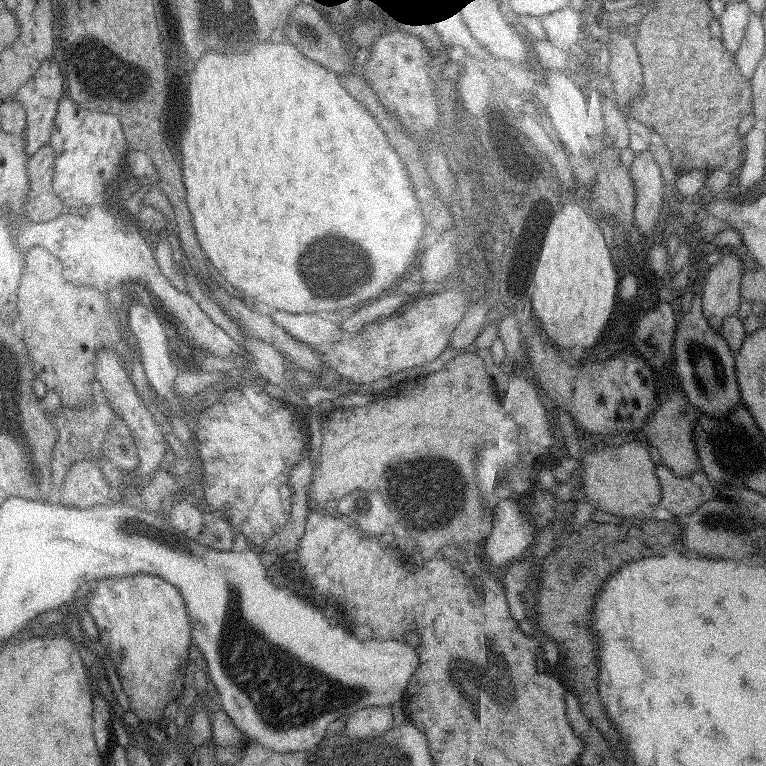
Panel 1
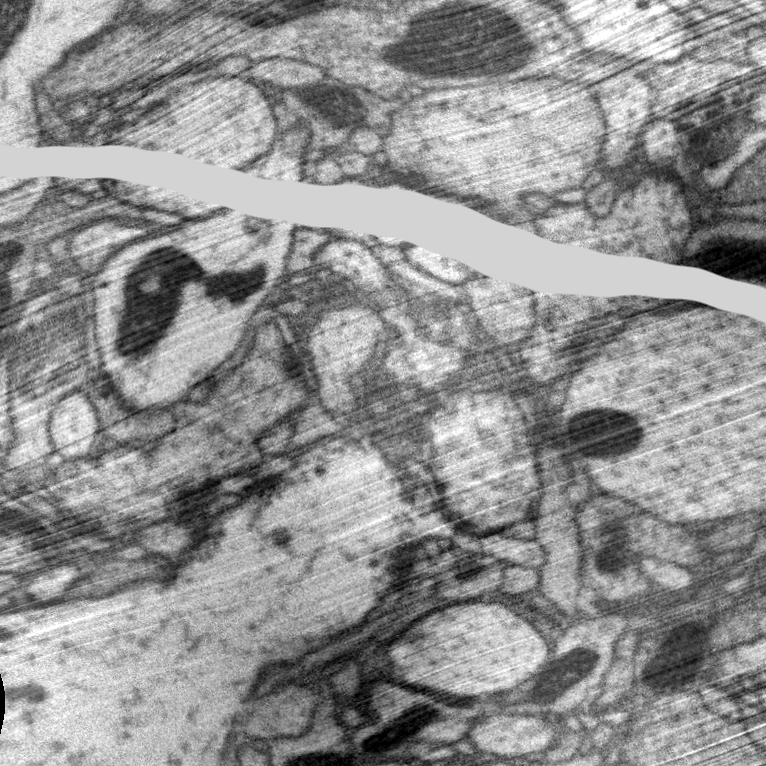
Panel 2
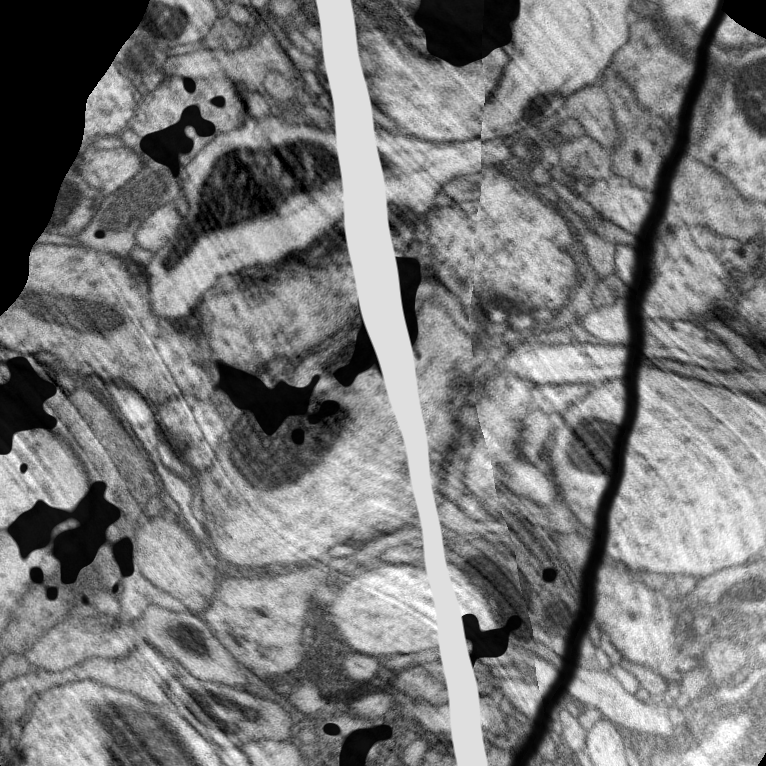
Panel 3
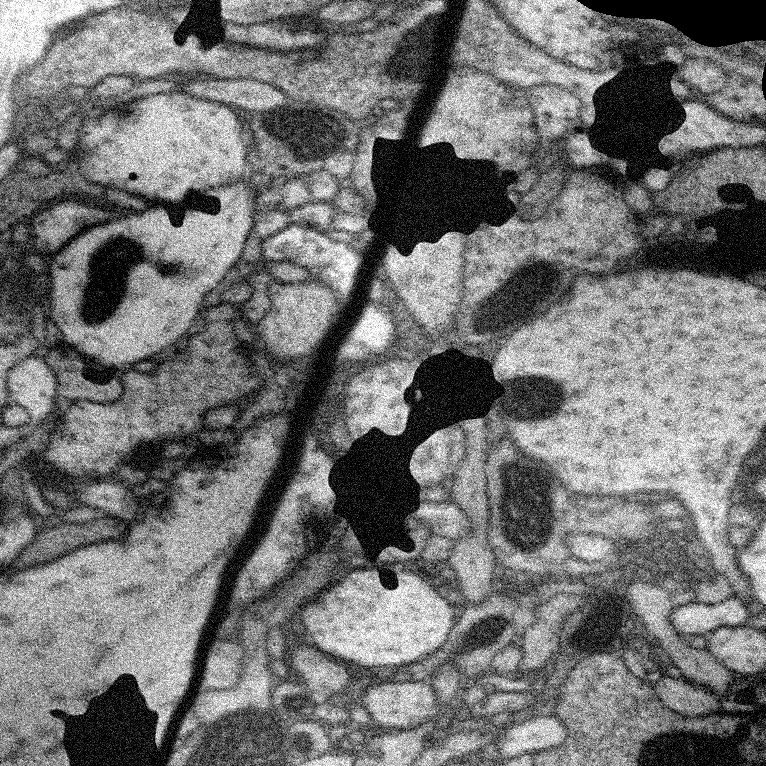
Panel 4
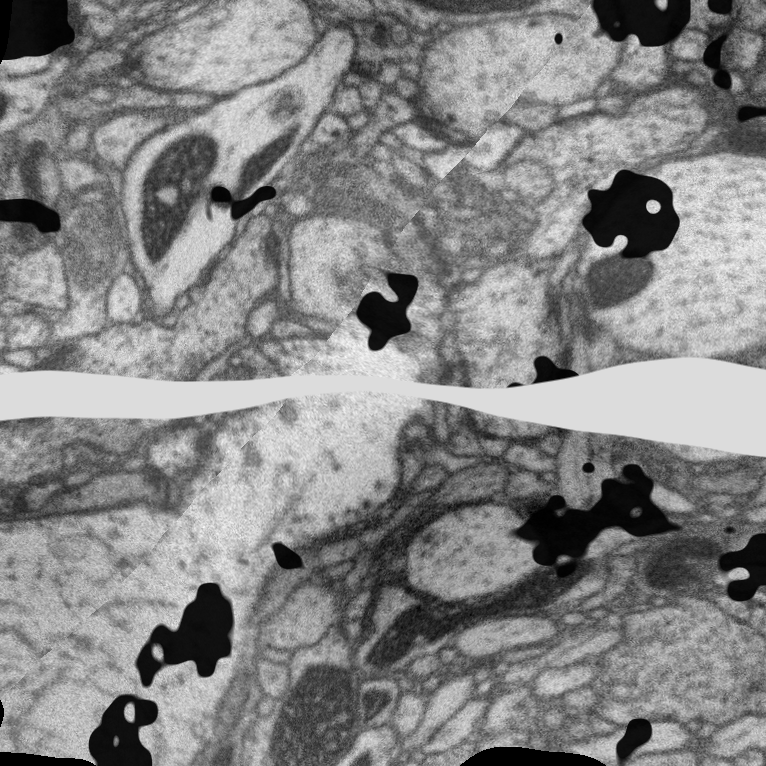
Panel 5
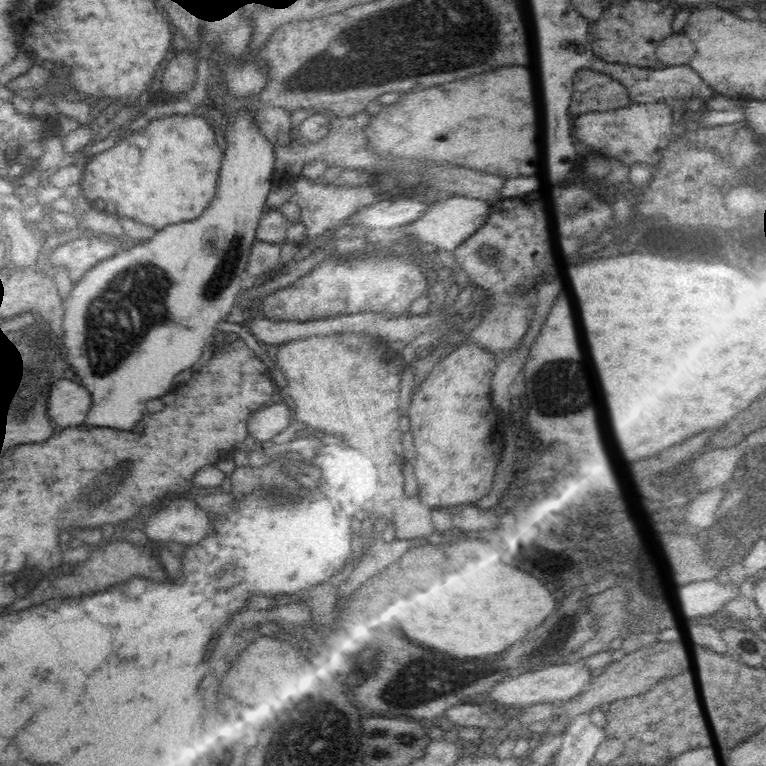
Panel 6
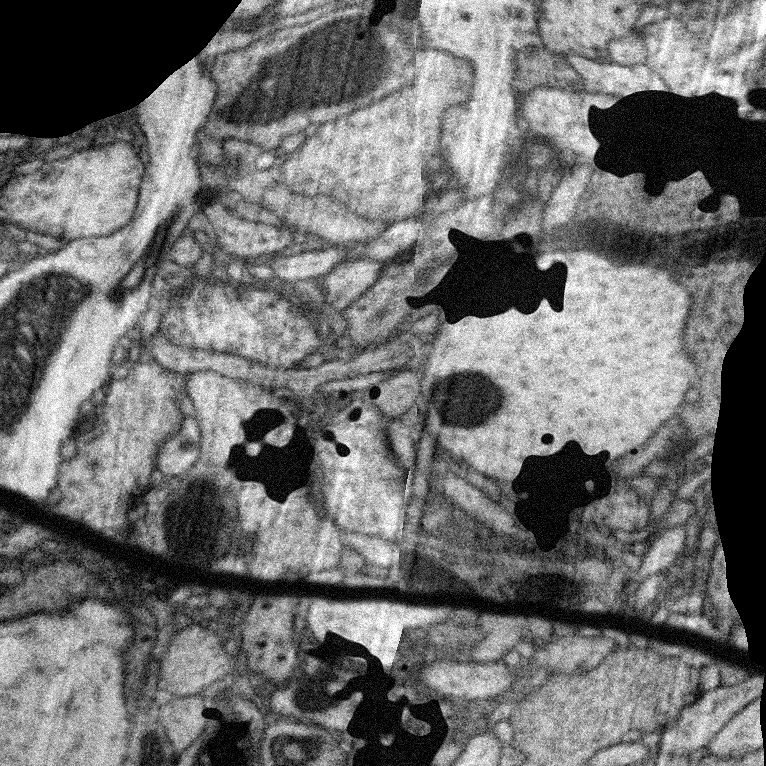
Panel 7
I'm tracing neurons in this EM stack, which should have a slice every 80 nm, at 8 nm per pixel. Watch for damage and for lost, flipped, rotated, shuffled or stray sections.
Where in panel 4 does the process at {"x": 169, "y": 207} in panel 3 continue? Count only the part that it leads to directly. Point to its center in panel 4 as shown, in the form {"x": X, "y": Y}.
{"x": 32, "y": 385}

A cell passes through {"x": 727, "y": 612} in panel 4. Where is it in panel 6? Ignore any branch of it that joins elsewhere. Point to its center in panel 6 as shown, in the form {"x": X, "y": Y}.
{"x": 694, "y": 600}

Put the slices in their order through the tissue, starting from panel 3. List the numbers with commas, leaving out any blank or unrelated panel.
3, 1, 7, 6, 5, 2, 4

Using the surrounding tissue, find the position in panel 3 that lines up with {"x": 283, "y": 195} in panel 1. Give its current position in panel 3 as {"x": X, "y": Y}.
{"x": 659, "y": 460}

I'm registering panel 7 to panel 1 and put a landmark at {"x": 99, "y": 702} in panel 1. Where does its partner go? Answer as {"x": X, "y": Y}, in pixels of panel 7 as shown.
{"x": 37, "y": 143}

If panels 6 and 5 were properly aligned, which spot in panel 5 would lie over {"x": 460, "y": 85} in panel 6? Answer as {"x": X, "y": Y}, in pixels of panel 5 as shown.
{"x": 502, "y": 30}

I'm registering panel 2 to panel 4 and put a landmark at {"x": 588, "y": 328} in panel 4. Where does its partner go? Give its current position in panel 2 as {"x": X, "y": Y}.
{"x": 657, "y": 361}

